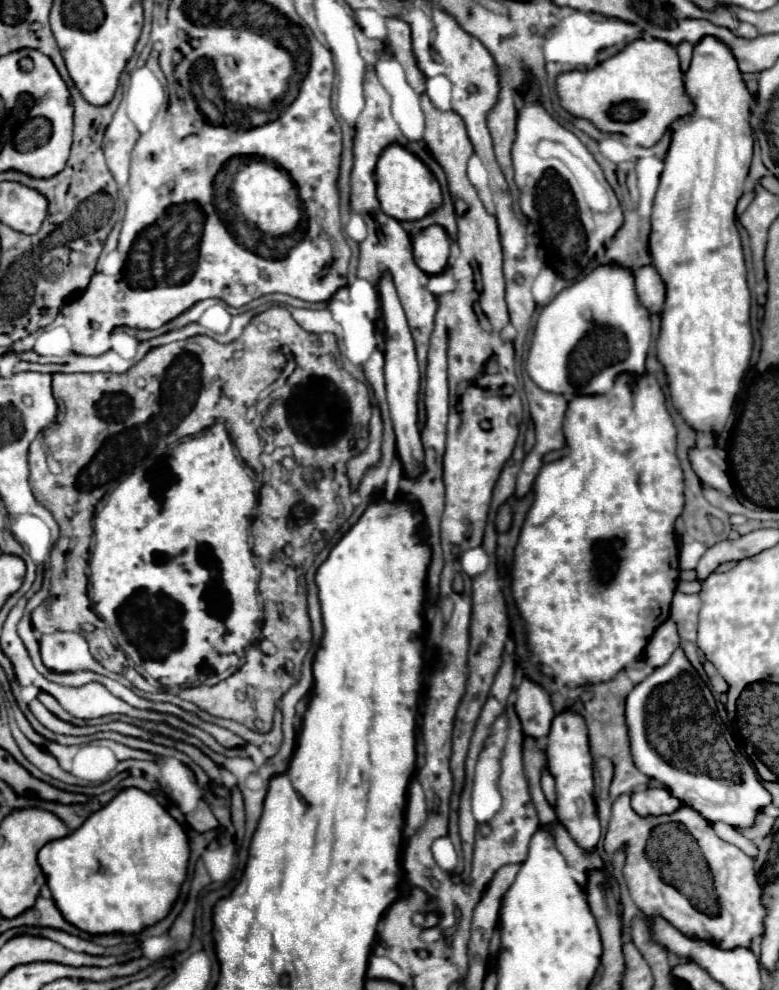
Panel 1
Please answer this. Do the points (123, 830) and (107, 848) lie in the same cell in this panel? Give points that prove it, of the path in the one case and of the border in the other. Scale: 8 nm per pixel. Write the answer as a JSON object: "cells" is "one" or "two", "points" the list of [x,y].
{"cells":"one","points":[[117,840]]}

